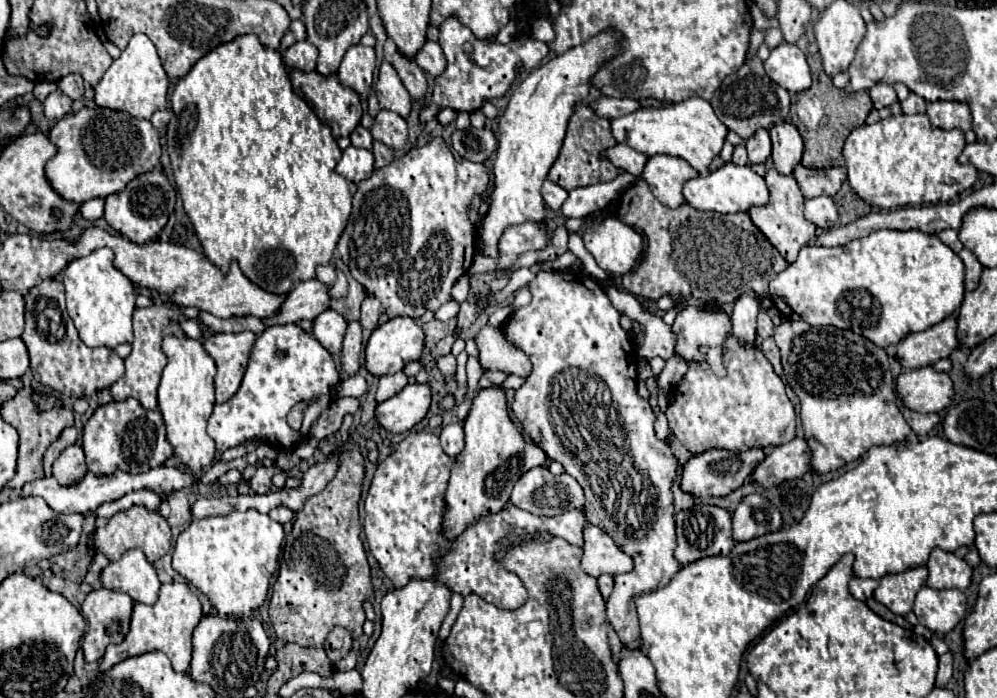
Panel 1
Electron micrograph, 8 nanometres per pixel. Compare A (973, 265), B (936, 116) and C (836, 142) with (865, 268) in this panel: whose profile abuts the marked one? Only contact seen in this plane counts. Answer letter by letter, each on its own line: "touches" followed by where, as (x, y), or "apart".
A: touches (964, 271)
B: apart
C: apart

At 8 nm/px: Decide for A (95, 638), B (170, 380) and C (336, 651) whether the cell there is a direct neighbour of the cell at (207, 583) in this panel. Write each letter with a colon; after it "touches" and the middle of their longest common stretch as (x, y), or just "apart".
A: apart
B: apart
C: apart

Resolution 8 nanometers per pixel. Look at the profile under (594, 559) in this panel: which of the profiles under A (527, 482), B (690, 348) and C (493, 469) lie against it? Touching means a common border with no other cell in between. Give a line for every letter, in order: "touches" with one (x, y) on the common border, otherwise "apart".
A: apart
B: apart
C: apart

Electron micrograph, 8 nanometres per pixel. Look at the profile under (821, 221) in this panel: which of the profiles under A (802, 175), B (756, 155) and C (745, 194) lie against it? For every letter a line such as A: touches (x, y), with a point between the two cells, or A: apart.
A: touches (820, 196)
B: apart
C: apart

